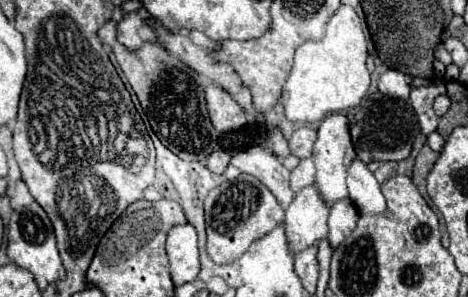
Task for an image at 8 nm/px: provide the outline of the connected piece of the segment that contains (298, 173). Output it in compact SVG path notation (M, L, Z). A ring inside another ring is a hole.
M311 158L301 160L299 166L295 170L291 170L291 190L295 192L295 196L305 186L313 186L317 190L315 178L317 178L317 166L313 164L313 160Z

